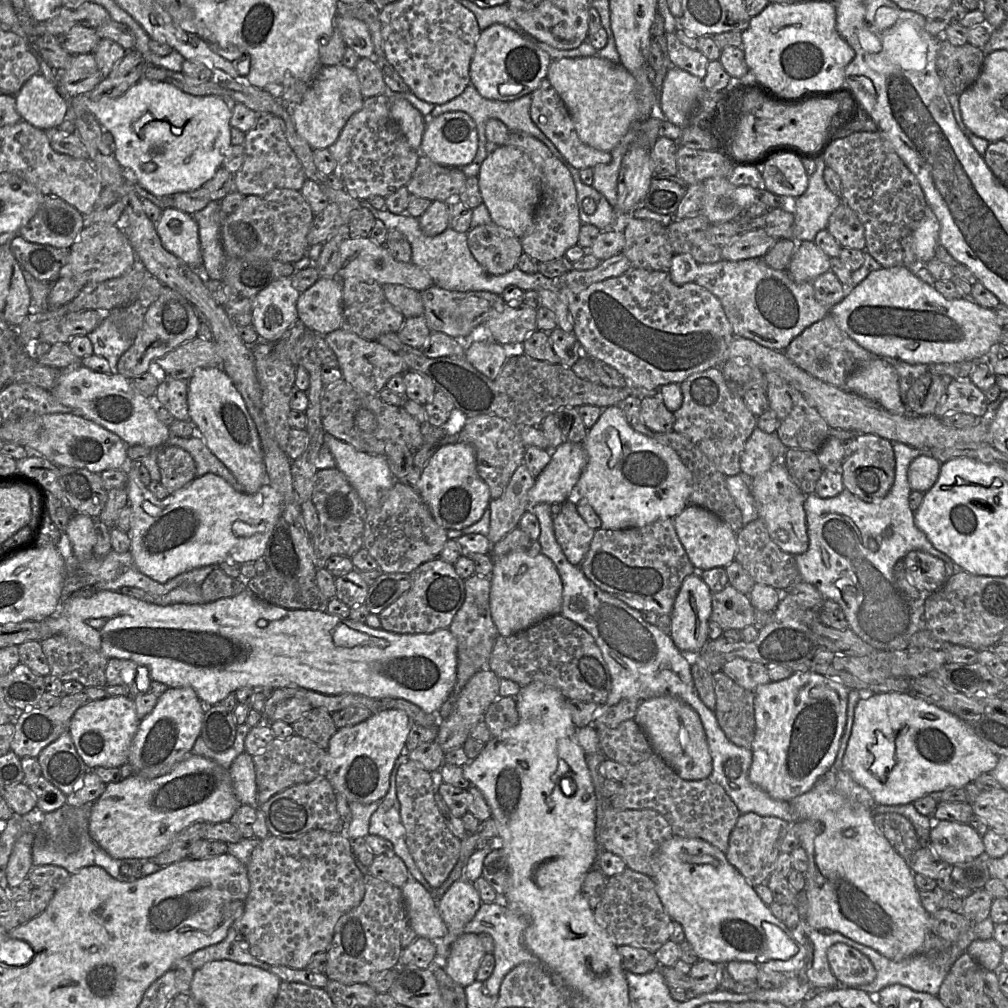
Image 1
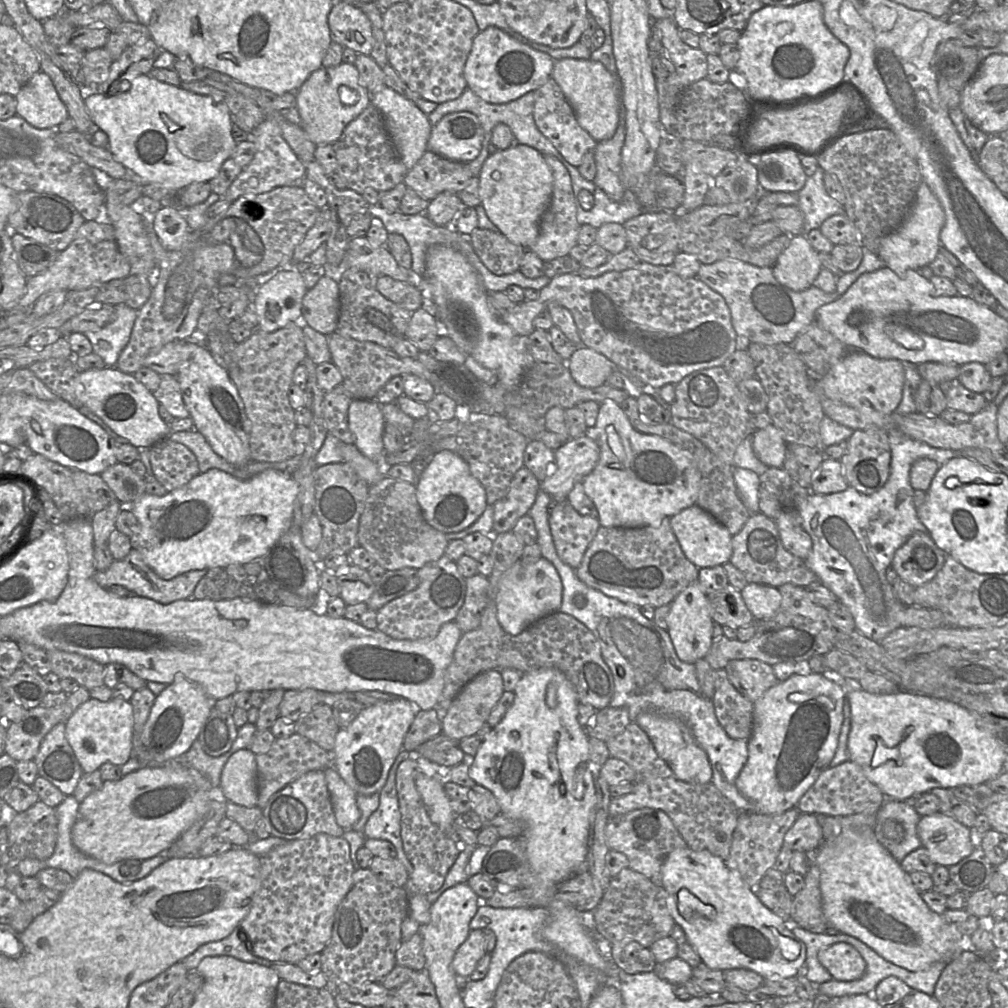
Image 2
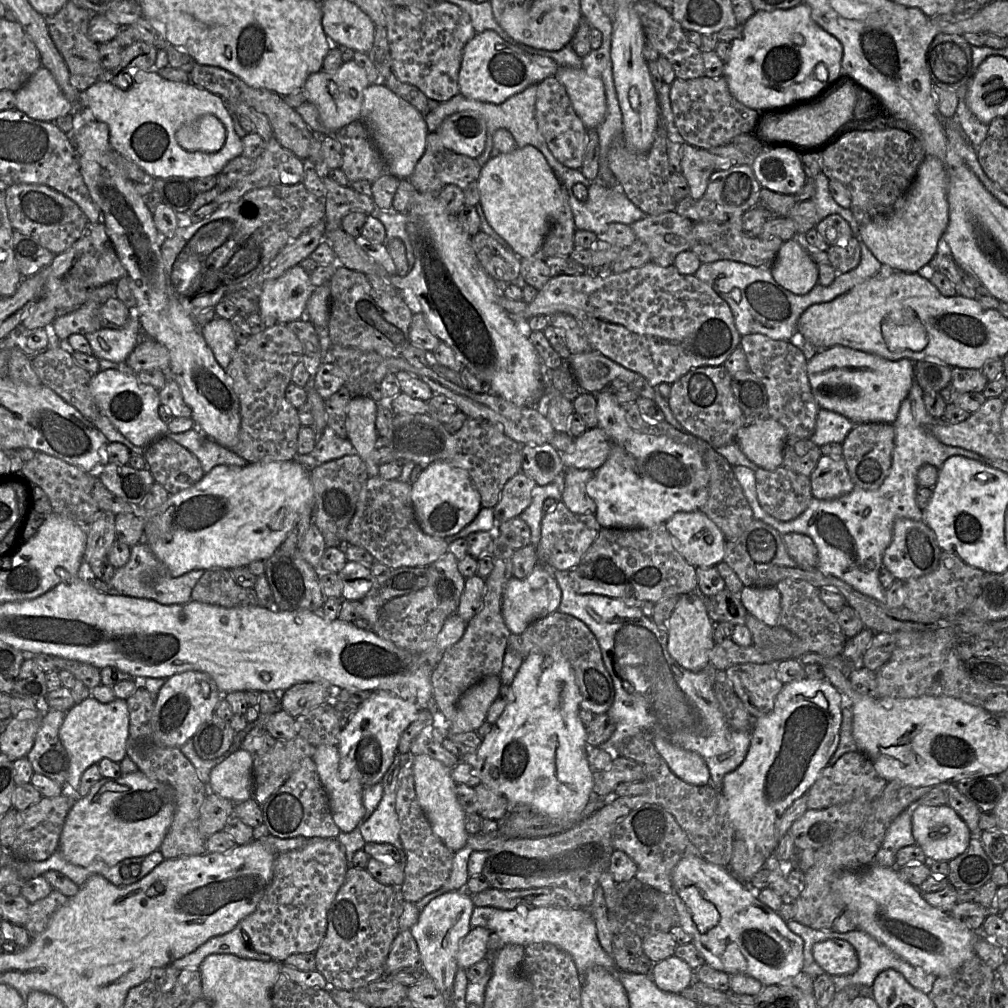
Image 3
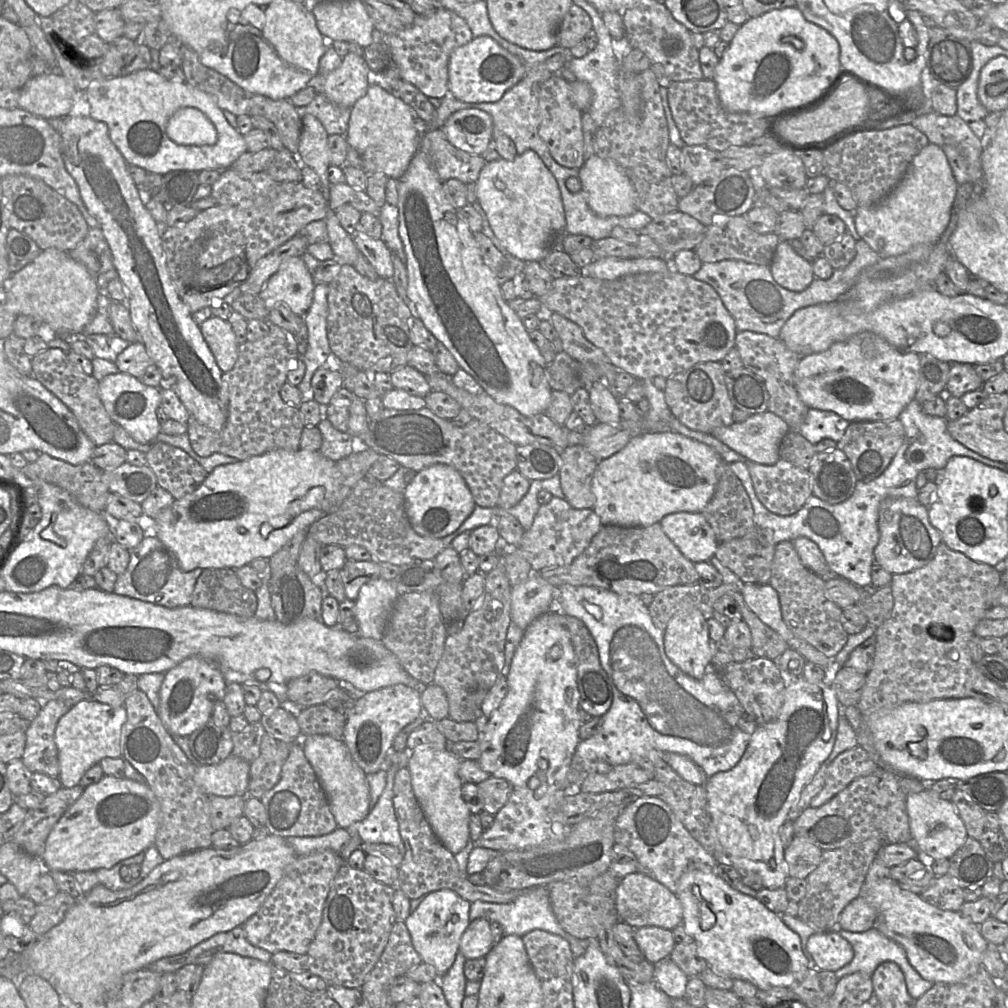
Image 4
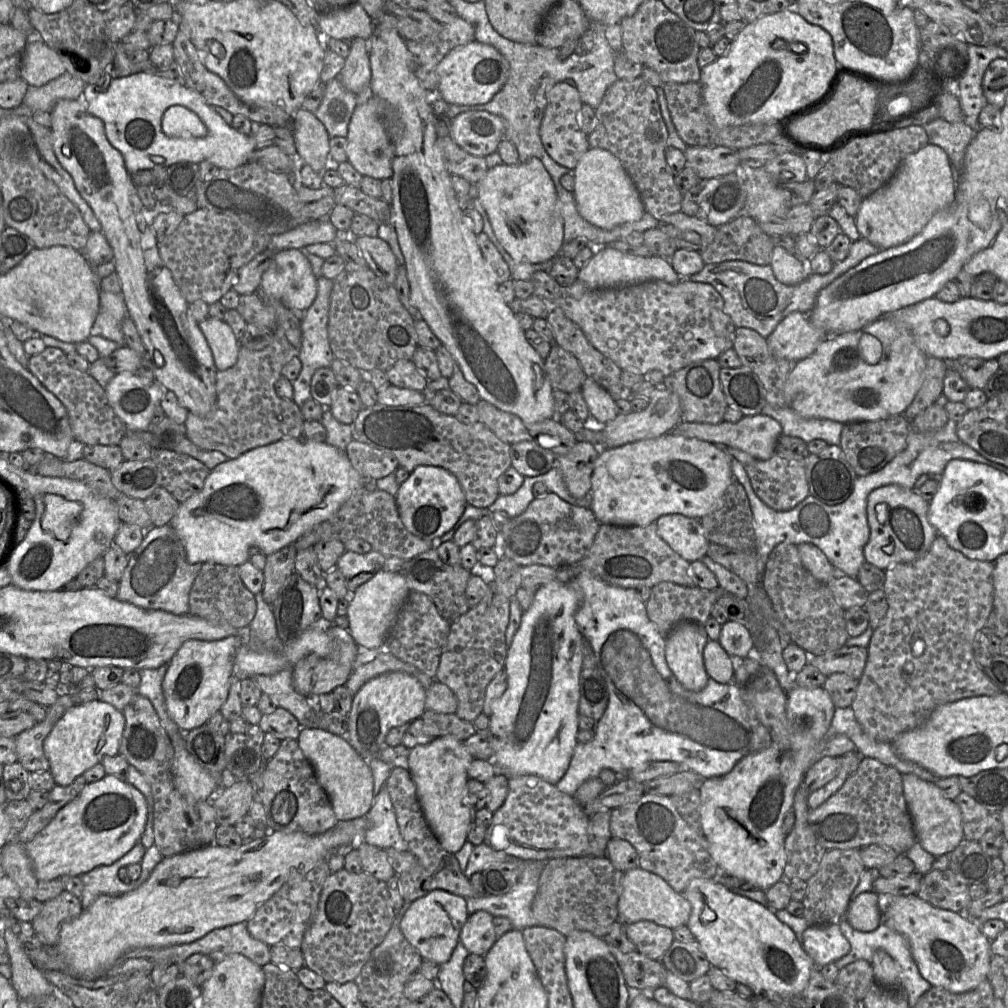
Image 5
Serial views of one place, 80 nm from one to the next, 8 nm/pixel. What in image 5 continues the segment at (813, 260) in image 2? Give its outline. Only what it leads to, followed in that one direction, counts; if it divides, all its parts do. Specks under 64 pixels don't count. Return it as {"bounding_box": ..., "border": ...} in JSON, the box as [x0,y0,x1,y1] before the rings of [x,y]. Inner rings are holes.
{"bounding_box":[770,246,810,285],"border":[[[780,246],[774,247],[770,266],[776,279],[785,285],[796,285],[810,274],[808,260],[801,260]]]}

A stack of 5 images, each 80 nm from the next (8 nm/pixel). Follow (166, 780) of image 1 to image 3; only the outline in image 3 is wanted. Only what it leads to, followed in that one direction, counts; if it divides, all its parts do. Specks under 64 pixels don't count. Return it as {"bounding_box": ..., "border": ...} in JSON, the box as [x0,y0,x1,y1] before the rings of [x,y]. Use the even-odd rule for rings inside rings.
{"bounding_box":[59,772,175,867],"border":[[[143,772],[122,774],[118,779],[101,778],[89,793],[74,801],[70,808],[59,839],[59,851],[71,864],[87,867],[94,863],[114,866],[133,857],[146,857],[159,850],[171,825],[175,812],[173,789],[162,782],[152,780]]]}

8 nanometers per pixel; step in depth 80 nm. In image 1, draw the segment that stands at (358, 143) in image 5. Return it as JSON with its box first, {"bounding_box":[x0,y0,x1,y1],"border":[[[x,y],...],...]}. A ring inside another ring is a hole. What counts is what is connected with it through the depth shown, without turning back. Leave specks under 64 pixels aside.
{"bounding_box":[388,93,426,150],"border":[[[388,93],[390,113],[405,136],[408,144],[420,150],[426,128],[425,117],[416,109],[403,93]]]}

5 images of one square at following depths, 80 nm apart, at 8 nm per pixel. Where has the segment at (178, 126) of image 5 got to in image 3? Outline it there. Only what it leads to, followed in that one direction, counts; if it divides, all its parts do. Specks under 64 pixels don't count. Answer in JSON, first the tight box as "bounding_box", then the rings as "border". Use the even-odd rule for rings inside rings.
{"bounding_box":[175,114,226,153],"border":[[[208,114],[191,124],[181,126],[176,131],[175,138],[186,151],[213,153],[223,147],[226,130],[217,117]]]}

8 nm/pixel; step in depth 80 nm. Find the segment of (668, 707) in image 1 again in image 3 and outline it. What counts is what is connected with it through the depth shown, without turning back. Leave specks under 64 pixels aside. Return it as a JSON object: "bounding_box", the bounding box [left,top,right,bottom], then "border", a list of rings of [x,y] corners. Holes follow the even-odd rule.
{"bounding_box":[650,736,711,786],"border":[[[650,736],[657,752],[670,770],[686,783],[705,786],[711,776],[705,760],[696,752],[686,750],[663,736]]]}

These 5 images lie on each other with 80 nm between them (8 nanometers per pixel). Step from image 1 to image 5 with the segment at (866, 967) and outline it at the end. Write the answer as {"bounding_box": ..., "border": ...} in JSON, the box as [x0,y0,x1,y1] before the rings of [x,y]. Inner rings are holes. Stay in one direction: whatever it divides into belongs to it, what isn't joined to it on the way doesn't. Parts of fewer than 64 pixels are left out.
{"bounding_box":[801,923,851,967],"border":[[[839,923],[808,926],[803,932],[801,945],[817,967],[836,962],[851,949]]]}

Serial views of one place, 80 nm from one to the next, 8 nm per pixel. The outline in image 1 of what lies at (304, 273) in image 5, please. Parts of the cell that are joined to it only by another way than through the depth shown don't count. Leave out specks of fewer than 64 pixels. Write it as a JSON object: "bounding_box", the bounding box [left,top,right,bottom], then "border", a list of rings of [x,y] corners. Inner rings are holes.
{"bounding_box":[250,277,300,340],"border":[[[282,277],[256,295],[250,313],[261,340],[278,340],[298,320],[296,303],[300,294],[293,287],[291,277]]]}

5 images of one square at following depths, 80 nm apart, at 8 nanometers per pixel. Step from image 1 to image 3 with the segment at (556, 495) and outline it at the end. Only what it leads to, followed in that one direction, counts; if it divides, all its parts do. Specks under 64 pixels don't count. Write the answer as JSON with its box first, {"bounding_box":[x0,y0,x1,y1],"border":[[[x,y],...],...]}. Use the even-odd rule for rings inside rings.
{"bounding_box":[561,427,611,470],"border":[[[599,427],[588,428],[574,439],[572,451],[561,453],[564,469],[597,470],[608,458],[611,443],[605,431]]]}

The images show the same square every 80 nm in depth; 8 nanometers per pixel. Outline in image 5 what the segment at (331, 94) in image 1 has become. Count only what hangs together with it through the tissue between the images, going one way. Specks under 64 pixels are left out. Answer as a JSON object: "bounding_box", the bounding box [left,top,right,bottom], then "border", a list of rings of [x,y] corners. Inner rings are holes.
{"bounding_box":[338,37,373,104],"border":[[[356,37],[352,40],[338,78],[346,89],[357,95],[358,104],[366,102],[373,95],[370,87],[371,66],[365,39]]]}

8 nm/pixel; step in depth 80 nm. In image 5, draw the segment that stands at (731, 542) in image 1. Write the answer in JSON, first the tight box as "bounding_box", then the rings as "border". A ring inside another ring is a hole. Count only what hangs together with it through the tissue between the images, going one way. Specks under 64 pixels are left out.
{"bounding_box":[655,514,710,562],"border":[[[666,514],[655,521],[658,535],[688,562],[701,560],[710,542],[699,519],[681,514]]]}

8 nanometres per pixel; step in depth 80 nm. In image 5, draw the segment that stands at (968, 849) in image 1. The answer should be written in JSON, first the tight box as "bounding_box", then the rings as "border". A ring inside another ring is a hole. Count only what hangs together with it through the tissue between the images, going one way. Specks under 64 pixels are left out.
{"bounding_box":[903,774,964,857],"border":[[[903,774],[903,793],[911,815],[916,840],[935,857],[953,851],[964,839],[961,811],[954,800],[945,798],[939,788],[914,774]]]}

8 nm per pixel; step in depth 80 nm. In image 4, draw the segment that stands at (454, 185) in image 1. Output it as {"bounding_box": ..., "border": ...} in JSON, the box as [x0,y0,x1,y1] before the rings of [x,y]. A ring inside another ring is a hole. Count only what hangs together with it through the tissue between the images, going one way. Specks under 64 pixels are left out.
{"bounding_box":[420,129,486,184],"border":[[[428,129],[421,136],[420,150],[427,155],[442,182],[452,178],[465,184],[476,182],[486,164],[482,155],[470,154],[453,146],[442,129]]]}

